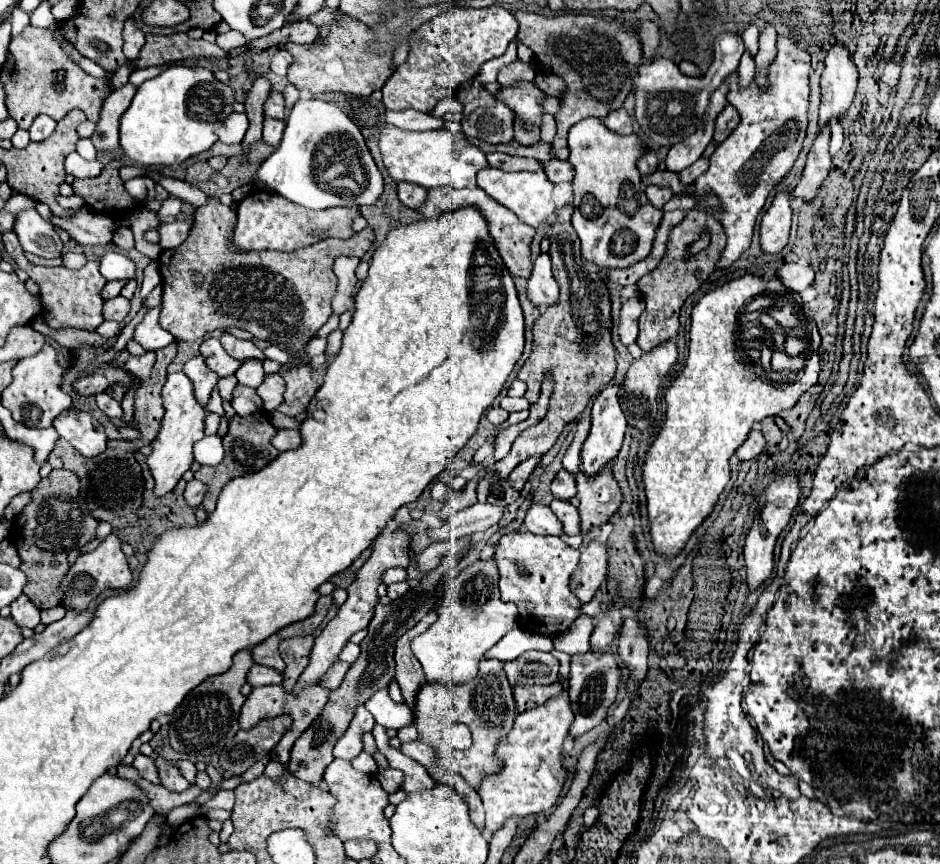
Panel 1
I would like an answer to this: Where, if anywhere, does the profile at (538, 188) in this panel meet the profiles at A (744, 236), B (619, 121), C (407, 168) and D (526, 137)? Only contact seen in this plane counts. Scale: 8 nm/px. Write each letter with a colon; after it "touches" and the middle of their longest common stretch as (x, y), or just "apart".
A: apart
B: apart
C: touches (477, 174)
D: apart

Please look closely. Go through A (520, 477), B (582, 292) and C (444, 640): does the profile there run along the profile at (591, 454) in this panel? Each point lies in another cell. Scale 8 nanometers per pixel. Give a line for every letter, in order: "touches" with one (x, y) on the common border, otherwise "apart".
A: apart
B: touches (601, 390)
C: apart

